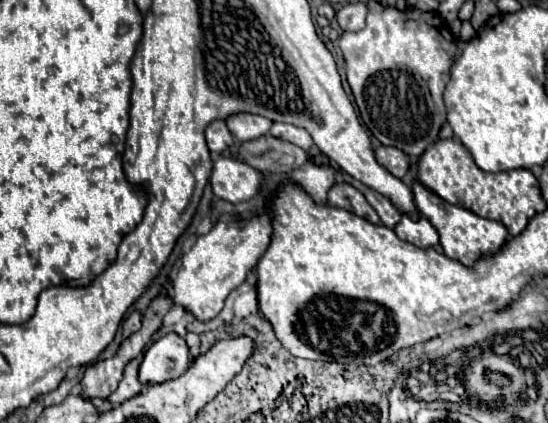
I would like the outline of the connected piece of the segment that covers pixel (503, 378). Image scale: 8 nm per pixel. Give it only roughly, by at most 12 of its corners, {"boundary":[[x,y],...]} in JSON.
{"boundary":[[484,369],[484,379],[496,387],[508,387],[508,375]]}

